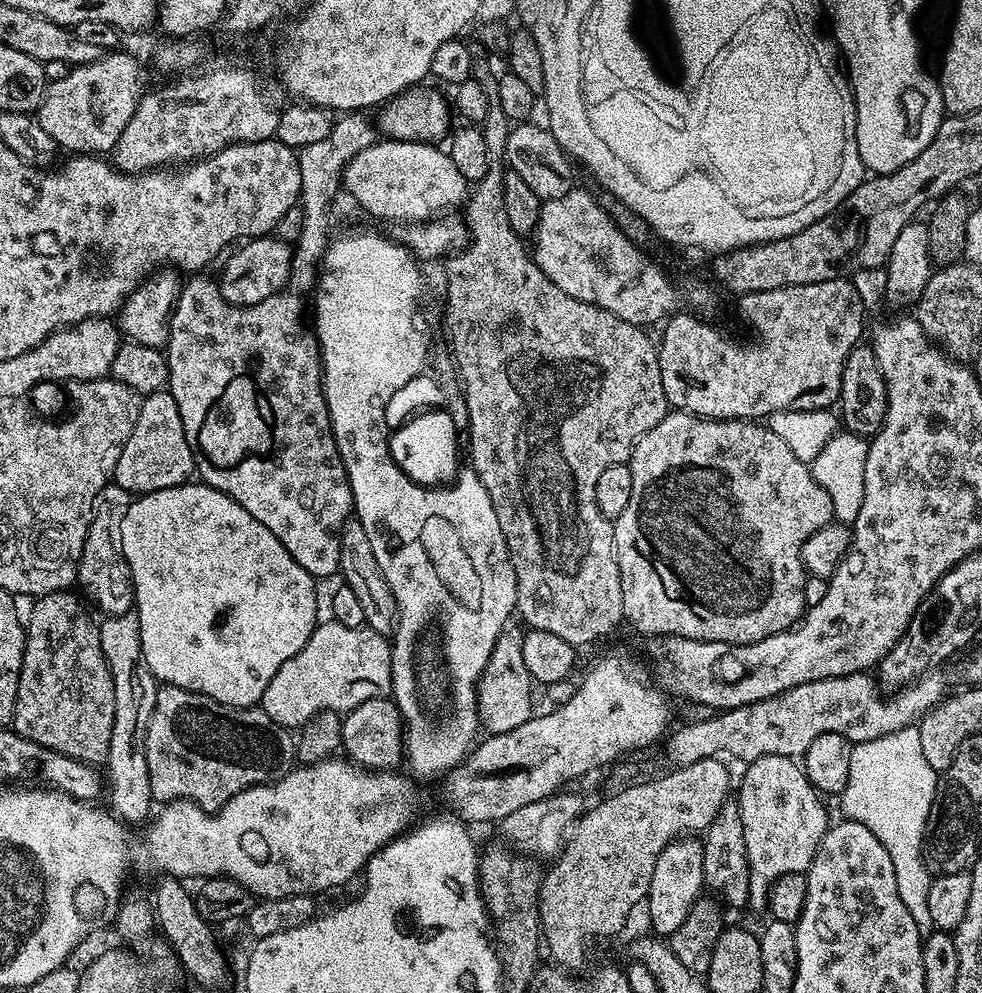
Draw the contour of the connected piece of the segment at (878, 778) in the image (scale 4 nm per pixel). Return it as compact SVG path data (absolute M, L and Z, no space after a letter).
M916 726L894 730L892 734L882 734L882 738L874 738L870 742L852 745L850 754L850 778L844 791L838 797L843 815L849 820L858 822L886 846L886 854L890 854L890 862L894 862L894 882L898 882L898 898L910 910L910 918L914 918L914 926L922 934L933 931L930 909L926 907L926 894L934 879L924 861L924 831L928 825L930 806L934 802L938 772L932 769L922 754L919 741L919 730Z

